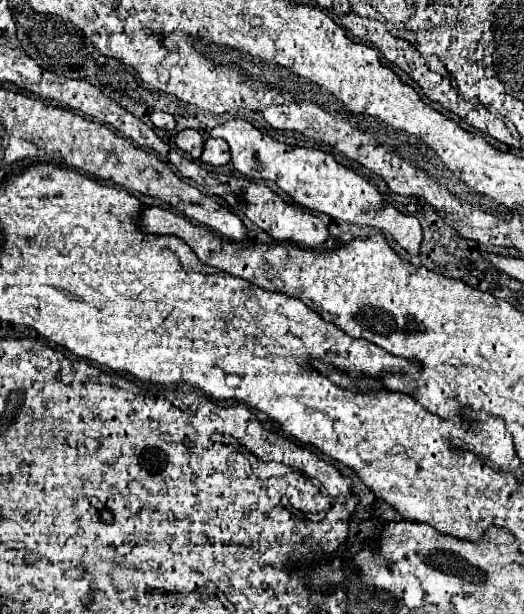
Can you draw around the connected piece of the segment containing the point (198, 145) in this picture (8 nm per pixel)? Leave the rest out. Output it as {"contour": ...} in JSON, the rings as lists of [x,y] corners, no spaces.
{"contour":[[[181,130],[177,136],[175,136],[175,144],[187,152],[189,156],[193,156],[193,160],[199,160],[201,152],[203,152],[203,136],[197,132],[197,130]]]}

